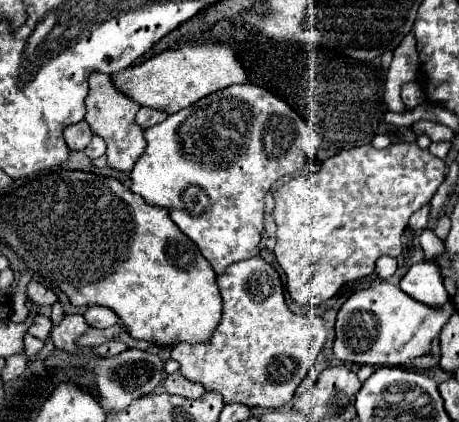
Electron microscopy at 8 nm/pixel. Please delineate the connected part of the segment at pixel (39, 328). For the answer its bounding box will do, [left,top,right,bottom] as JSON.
[28,315,52,341]

